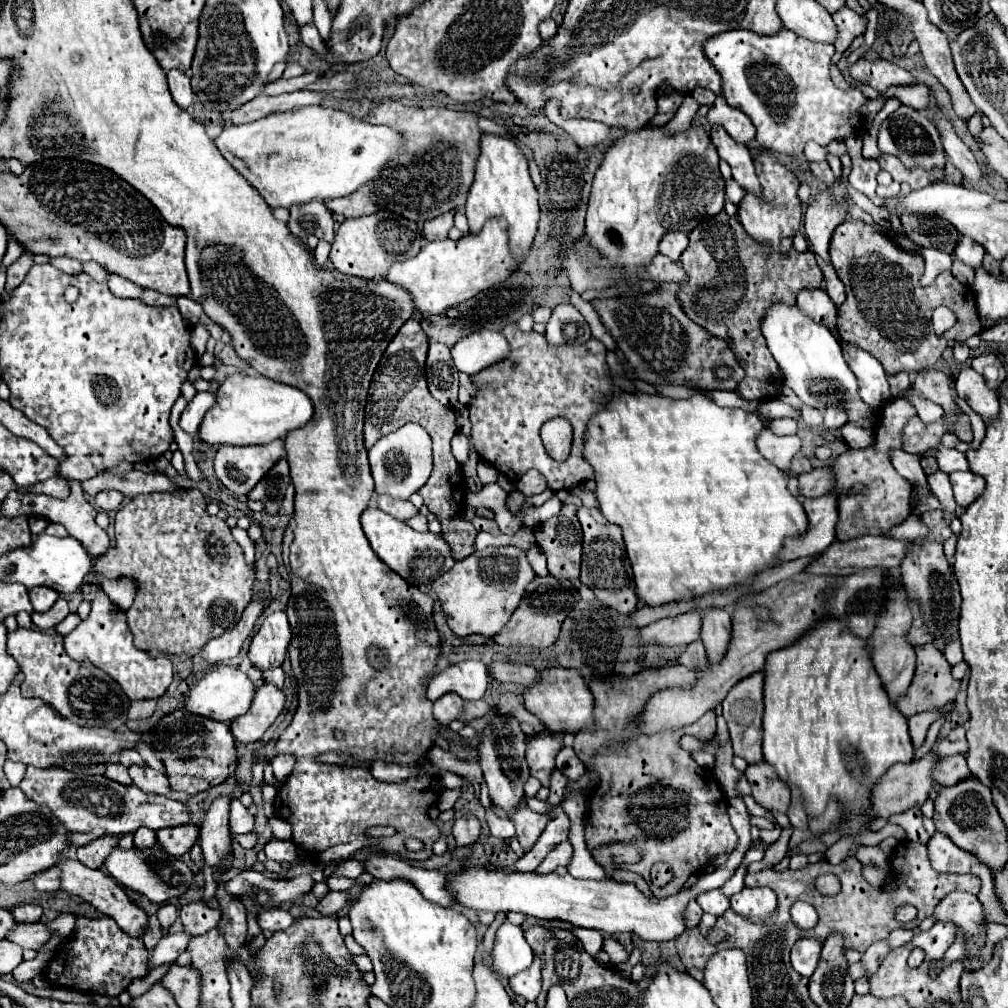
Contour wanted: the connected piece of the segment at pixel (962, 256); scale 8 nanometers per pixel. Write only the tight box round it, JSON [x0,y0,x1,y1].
[953,237,985,269]

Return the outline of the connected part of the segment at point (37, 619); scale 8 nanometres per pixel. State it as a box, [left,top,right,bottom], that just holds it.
[31,597,69,629]

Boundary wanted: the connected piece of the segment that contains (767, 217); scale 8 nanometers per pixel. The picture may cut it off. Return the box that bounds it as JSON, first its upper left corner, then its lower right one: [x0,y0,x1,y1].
[737,153,801,255]

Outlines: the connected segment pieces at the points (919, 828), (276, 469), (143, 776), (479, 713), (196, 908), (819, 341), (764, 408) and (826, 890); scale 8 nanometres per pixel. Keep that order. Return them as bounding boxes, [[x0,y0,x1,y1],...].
[[889,809,929,843],[249,457,291,513],[129,765,169,795],[433,693,489,725],[179,903,221,933],[761,305,877,429],[759,399,801,419],[815,873,839,897]]

